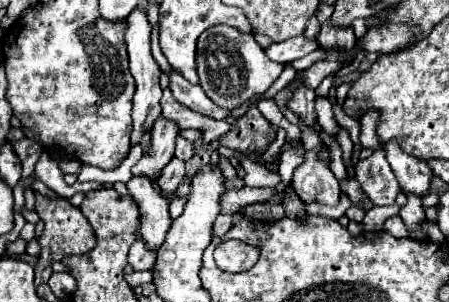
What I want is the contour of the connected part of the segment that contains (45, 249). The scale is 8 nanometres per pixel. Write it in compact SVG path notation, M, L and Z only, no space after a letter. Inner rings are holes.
M36 193L36 205L34 205L34 211L40 215L40 219L44 221L44 231L40 235L40 245L42 245L42 253L38 257L38 263L36 263L36 285L40 283L46 283L52 275L52 263L54 261L62 261L64 257L72 257L72 255L84 255L88 253L90 249L94 249L96 245L96 237L94 237L94 231L88 223L88 219L82 215L82 211L78 207L72 207L68 199L56 199L56 201L50 201L46 197L42 197L40 193Z

